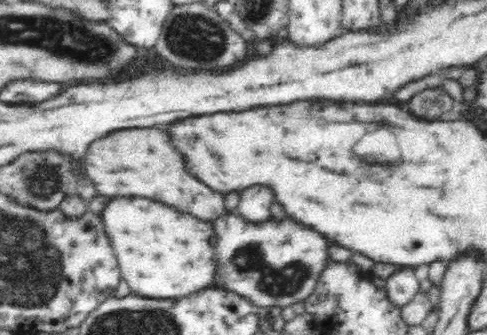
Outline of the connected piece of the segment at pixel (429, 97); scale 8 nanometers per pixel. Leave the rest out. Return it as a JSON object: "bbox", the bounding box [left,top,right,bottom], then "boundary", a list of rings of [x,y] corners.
{"bbox":[406,88,455,120],"boundary":[[[427,88],[417,92],[406,104],[413,115],[425,120],[437,120],[441,114],[453,110],[455,100],[443,88]]]}

